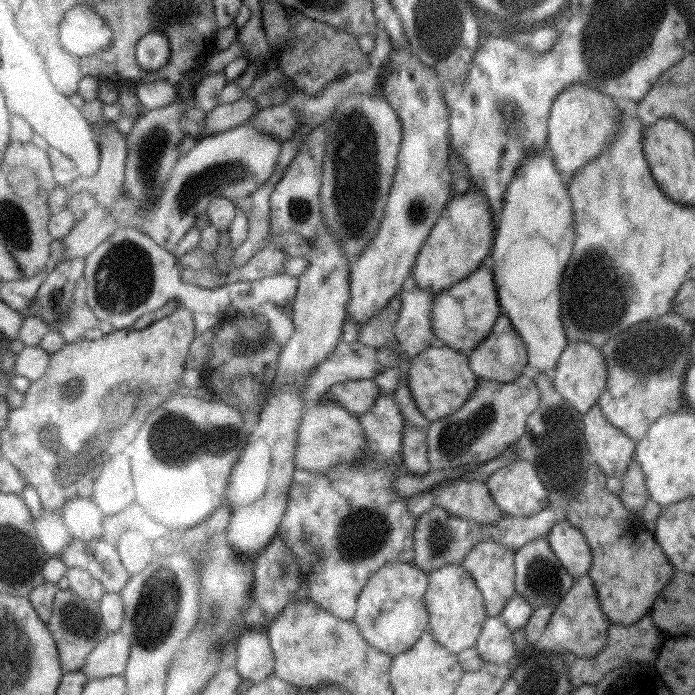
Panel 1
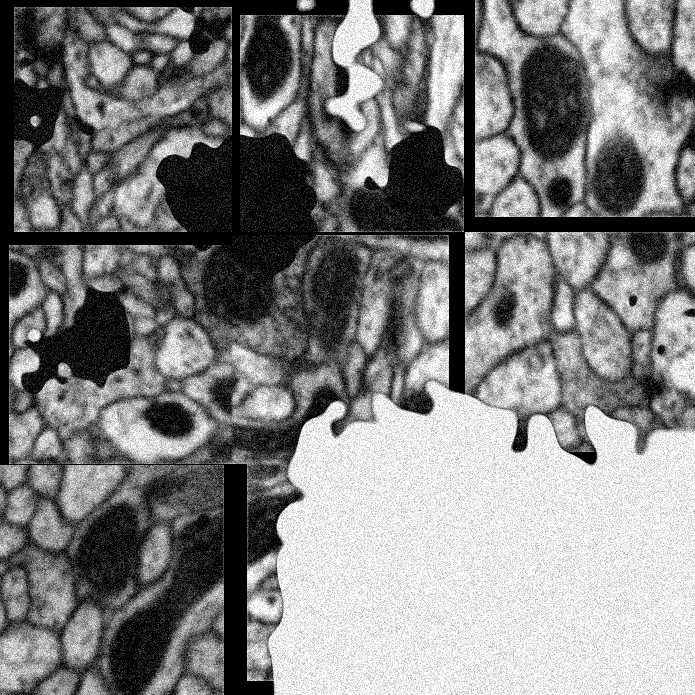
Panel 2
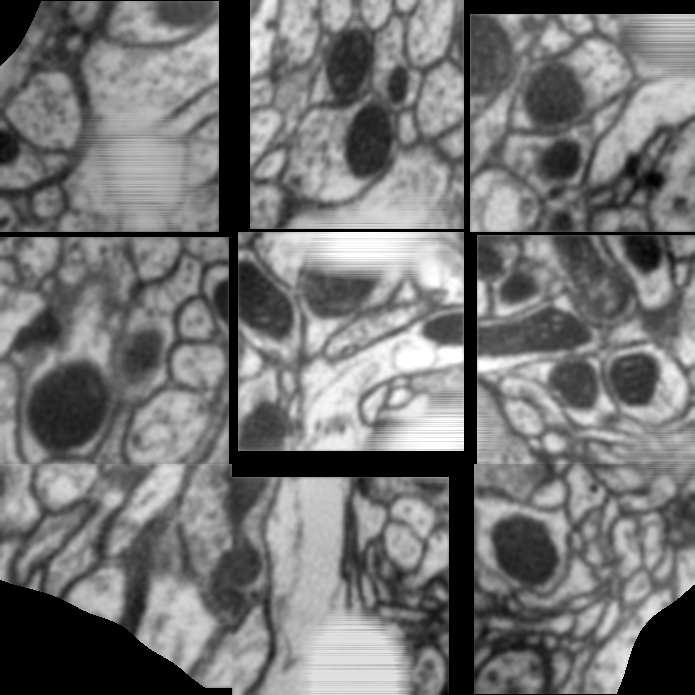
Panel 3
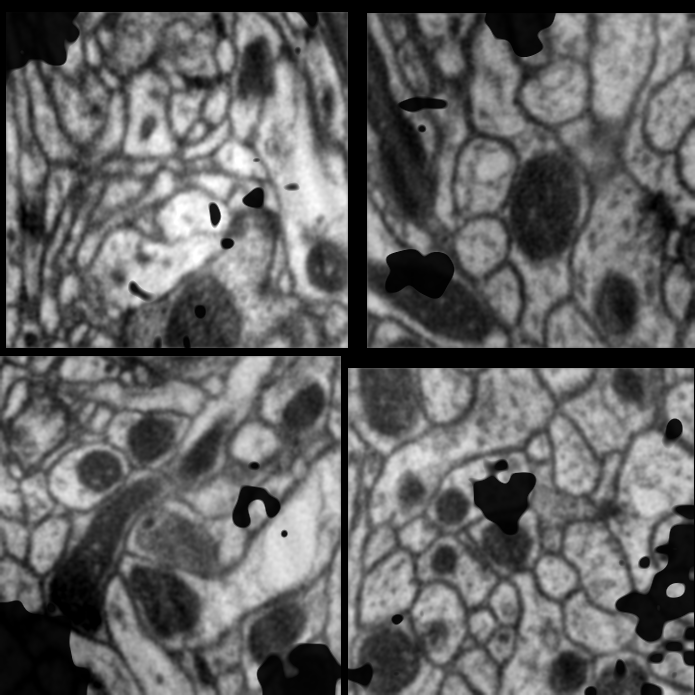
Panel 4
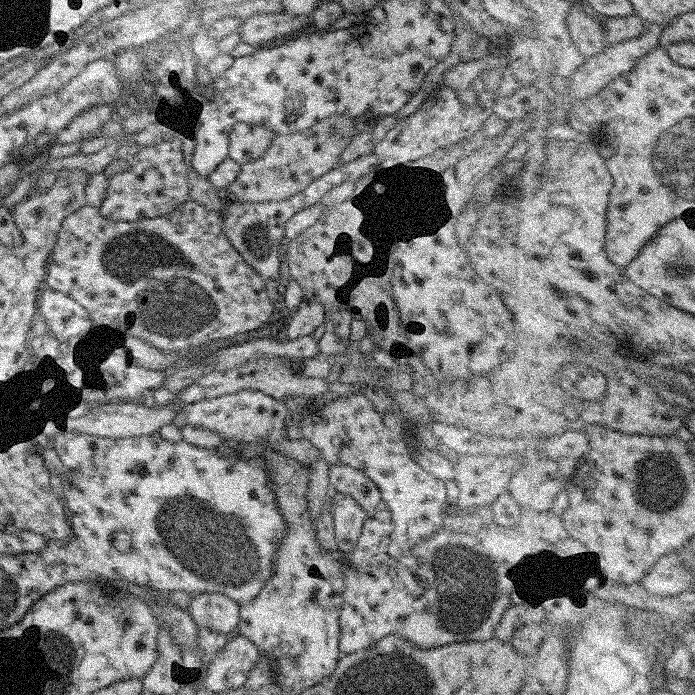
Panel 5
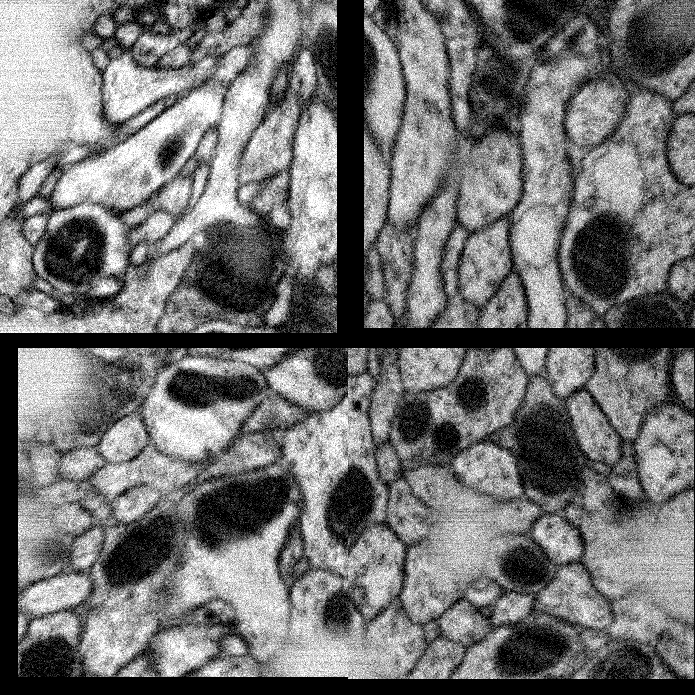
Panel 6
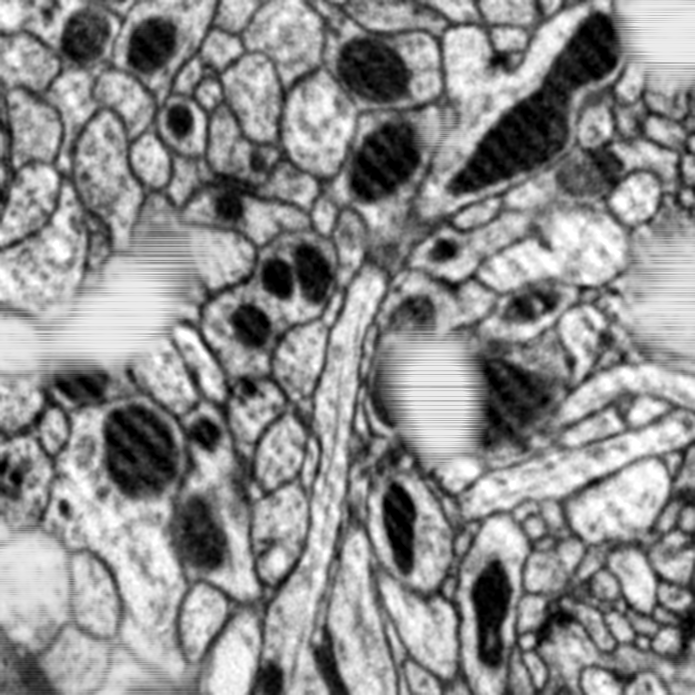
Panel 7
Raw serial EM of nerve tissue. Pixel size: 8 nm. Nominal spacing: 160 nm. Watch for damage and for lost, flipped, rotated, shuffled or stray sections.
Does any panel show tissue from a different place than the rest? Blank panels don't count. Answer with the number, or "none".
5

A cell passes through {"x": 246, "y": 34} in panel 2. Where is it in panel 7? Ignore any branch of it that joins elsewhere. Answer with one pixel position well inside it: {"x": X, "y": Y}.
{"x": 490, "y": 582}

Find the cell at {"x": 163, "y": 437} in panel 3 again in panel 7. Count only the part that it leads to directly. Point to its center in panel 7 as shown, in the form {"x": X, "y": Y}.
{"x": 280, "y": 524}

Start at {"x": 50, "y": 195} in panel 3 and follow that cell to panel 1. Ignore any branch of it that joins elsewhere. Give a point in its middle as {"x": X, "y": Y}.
{"x": 690, "y": 299}

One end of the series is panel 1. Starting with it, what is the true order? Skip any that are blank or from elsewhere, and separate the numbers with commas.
1, 6, 7, 2, 4, 3

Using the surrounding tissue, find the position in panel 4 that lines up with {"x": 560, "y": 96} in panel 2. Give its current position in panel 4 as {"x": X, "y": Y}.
{"x": 560, "y": 197}

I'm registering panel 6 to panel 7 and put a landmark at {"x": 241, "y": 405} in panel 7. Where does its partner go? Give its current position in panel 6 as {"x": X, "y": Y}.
{"x": 520, "y": 299}

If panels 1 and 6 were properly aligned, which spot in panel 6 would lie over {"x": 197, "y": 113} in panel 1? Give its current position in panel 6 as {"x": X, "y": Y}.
{"x": 212, "y": 47}

